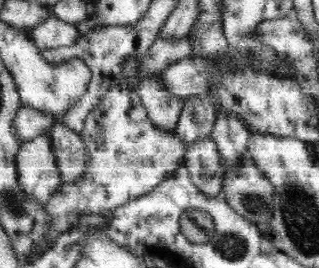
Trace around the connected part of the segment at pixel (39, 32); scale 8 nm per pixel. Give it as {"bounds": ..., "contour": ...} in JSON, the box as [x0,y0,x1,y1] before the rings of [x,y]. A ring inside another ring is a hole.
{"bounds":[26,16,81,51],"contour":[[[55,16],[26,30],[28,37],[40,51],[76,45],[81,36],[75,24],[66,23]]]}

